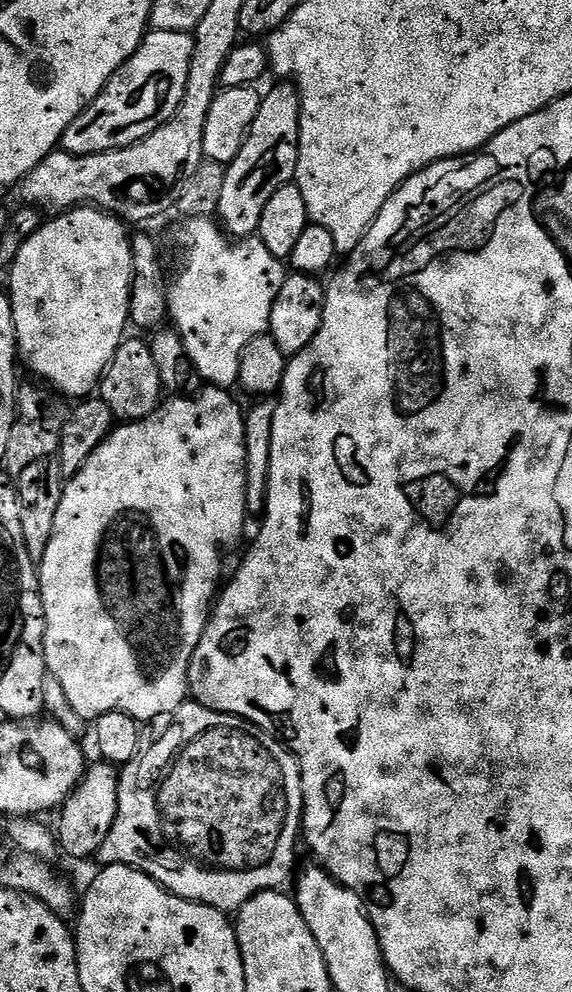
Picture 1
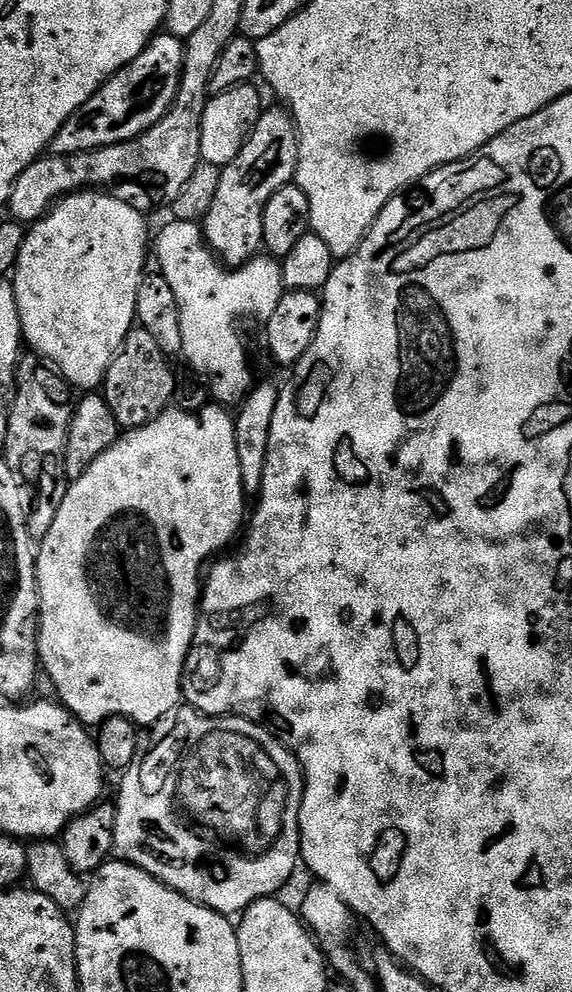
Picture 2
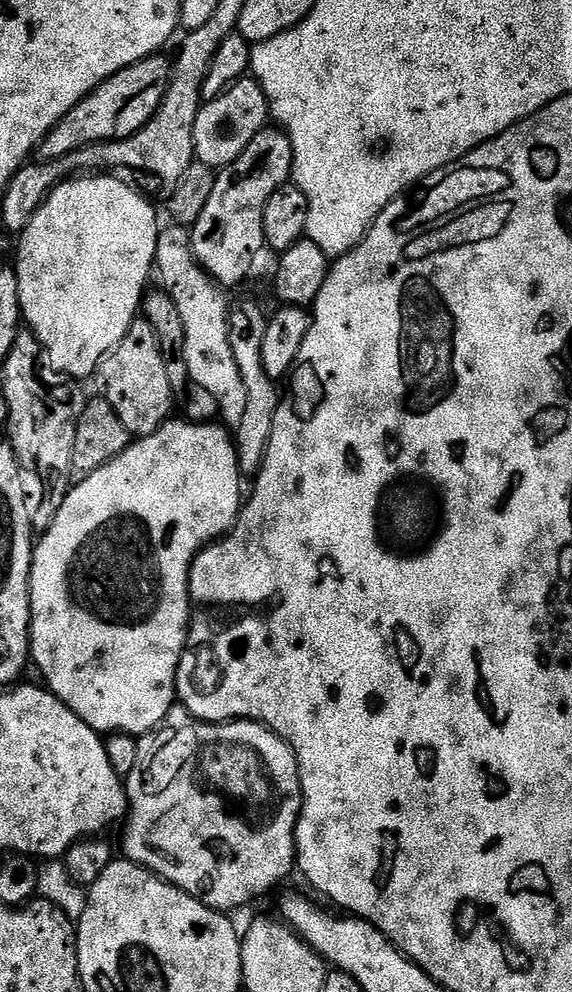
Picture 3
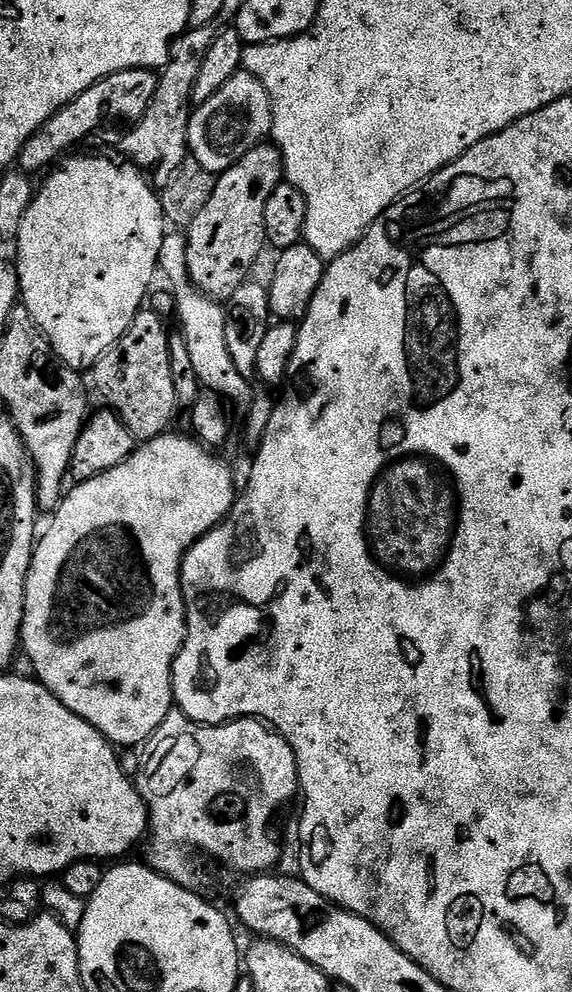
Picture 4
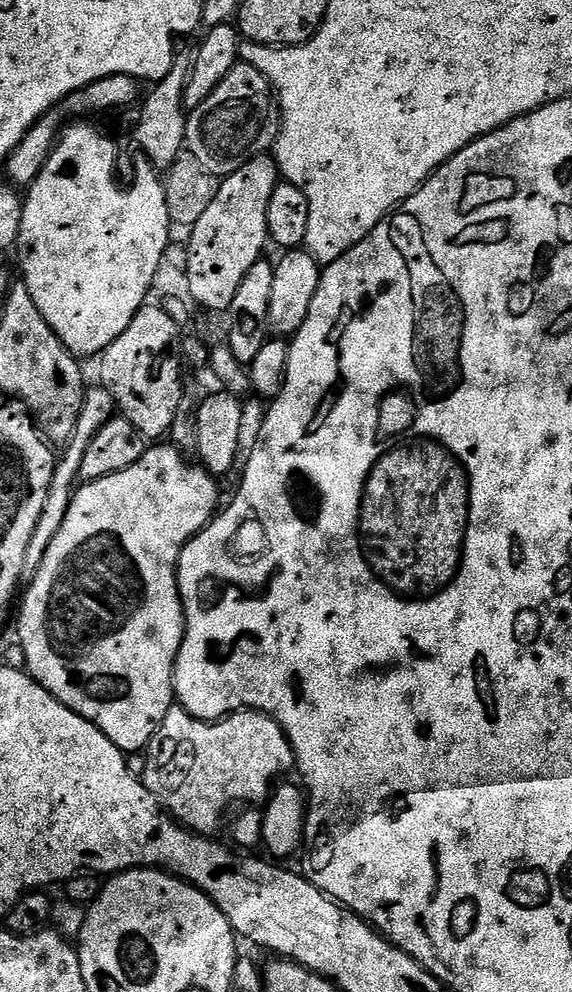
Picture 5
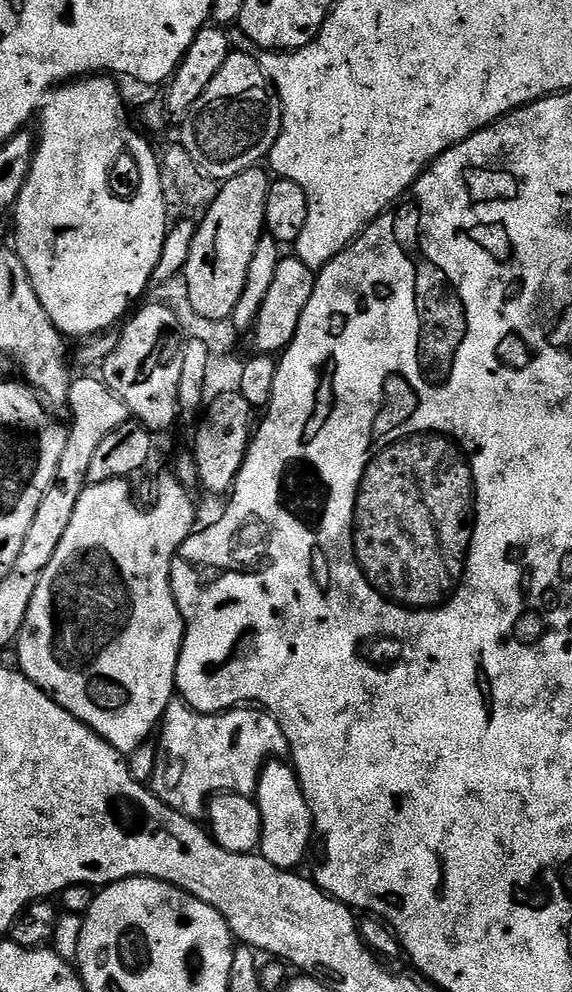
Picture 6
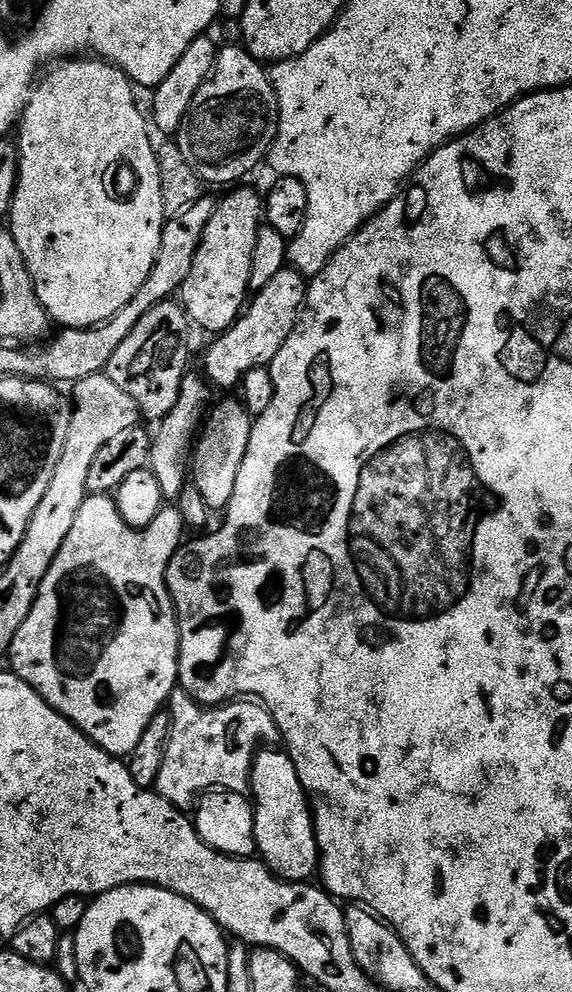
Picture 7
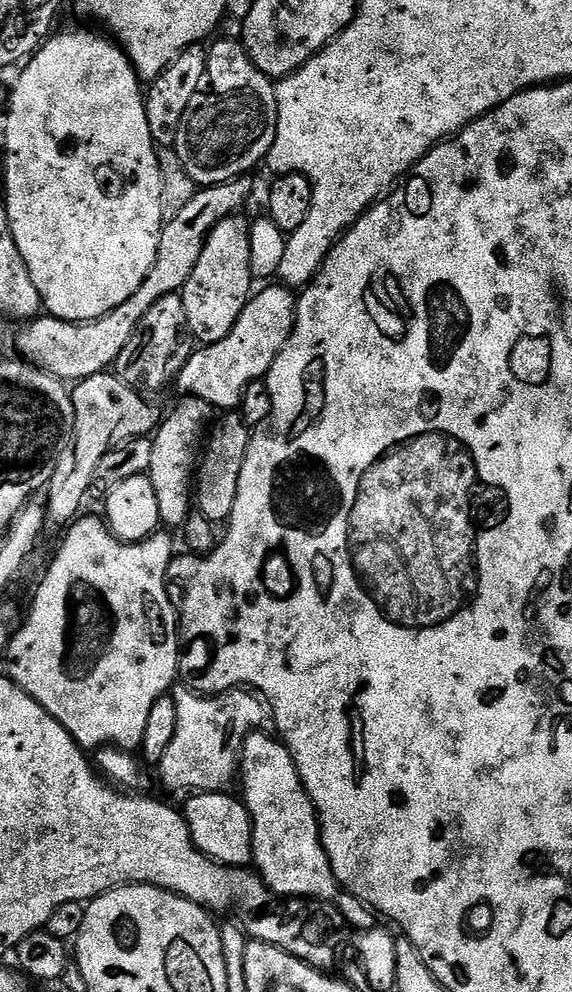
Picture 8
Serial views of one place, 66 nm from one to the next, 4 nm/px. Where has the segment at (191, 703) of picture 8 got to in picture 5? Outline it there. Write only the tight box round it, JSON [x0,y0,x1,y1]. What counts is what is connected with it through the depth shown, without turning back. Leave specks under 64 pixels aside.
[142,706,294,834]

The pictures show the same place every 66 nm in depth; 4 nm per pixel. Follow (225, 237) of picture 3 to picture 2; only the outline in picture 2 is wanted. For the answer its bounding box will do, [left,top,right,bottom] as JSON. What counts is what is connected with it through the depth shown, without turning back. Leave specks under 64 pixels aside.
[202,107,298,268]

